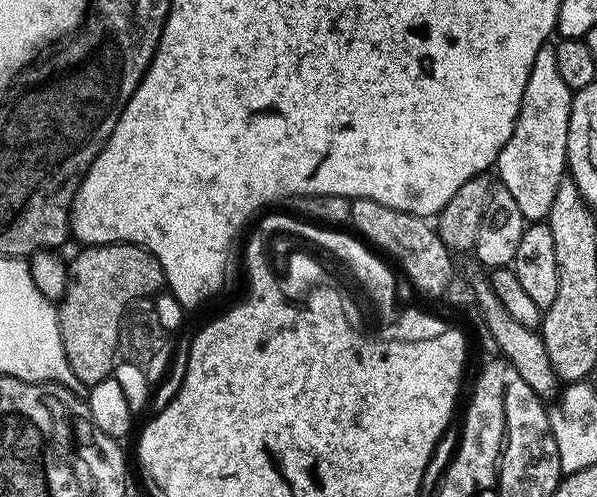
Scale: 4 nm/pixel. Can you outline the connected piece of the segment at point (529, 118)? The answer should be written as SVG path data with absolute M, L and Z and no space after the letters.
M545 45L538 49L538 57L534 57L534 65L530 69L530 77L526 81L526 89L522 93L522 105L512 130L510 141L498 153L494 171L500 174L499 186L518 201L518 209L522 209L525 221L544 221L550 213L550 205L554 205L554 193L558 193L558 185L565 182L566 164L568 161L568 130L570 129L570 109L574 92L562 81L558 73L558 57L556 48Z

